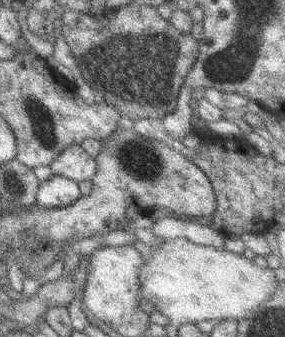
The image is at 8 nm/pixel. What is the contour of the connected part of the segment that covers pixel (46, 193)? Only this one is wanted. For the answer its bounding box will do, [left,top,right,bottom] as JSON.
[35,174,80,209]

